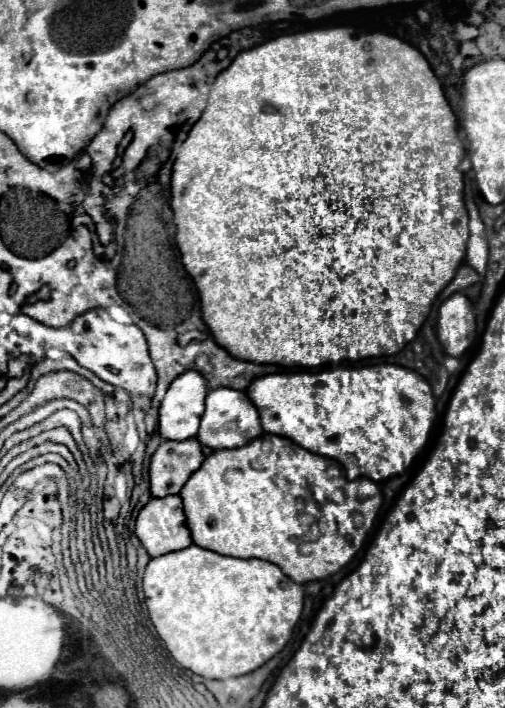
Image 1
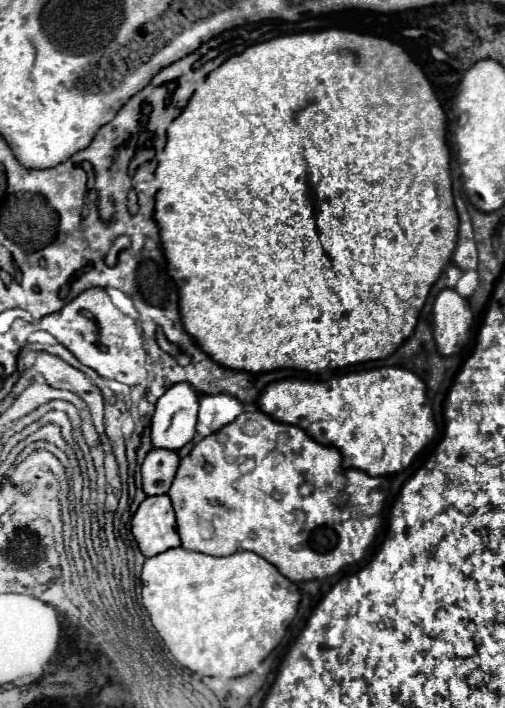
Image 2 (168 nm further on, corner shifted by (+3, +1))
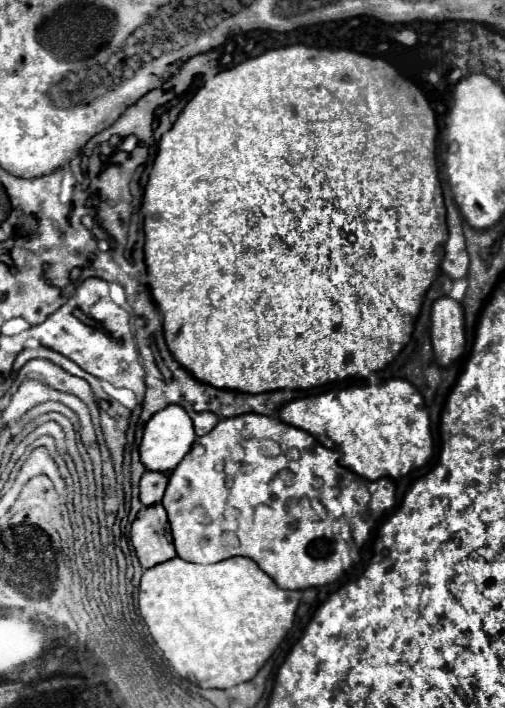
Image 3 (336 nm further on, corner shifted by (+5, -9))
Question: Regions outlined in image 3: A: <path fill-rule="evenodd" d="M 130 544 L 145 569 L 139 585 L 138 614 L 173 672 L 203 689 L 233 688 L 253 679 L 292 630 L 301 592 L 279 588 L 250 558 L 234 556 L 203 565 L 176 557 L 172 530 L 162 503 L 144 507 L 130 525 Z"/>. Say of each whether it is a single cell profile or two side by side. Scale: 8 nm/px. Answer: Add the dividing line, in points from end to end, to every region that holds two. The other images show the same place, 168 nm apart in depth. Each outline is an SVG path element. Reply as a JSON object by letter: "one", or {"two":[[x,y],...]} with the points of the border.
{"A":{"two":[[175,557],[160,563],[145,569]]}}

